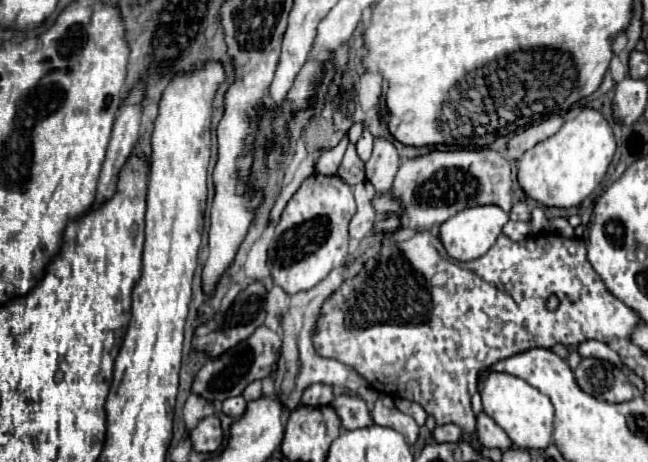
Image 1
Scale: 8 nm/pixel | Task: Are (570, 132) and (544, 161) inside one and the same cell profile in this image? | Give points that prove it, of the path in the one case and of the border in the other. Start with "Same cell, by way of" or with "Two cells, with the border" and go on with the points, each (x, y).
Same cell, by way of (546, 163)

